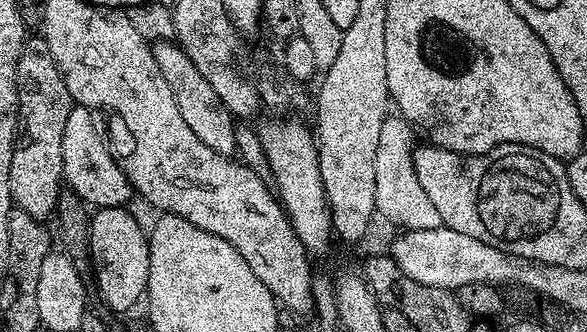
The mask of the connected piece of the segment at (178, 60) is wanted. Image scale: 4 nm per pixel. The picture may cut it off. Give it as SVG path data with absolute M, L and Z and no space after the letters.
M159 40L153 44L152 53L156 57L156 63L164 76L164 81L171 86L172 95L176 97L176 106L180 108L180 114L183 115L188 129L192 129L192 133L196 133L196 137L200 137L200 141L204 141L208 149L221 155L233 156L238 150L234 132L235 116L231 109L226 107L224 101L216 97L216 91L205 80L200 69L192 64L192 59L188 57L186 51L169 40Z

